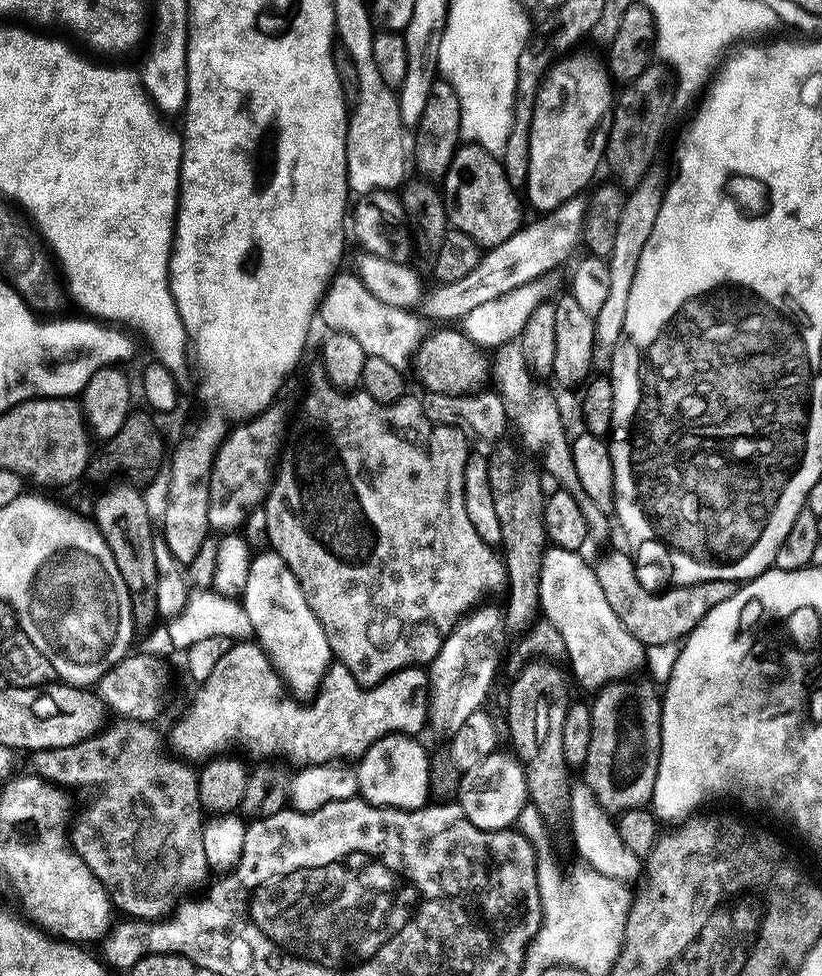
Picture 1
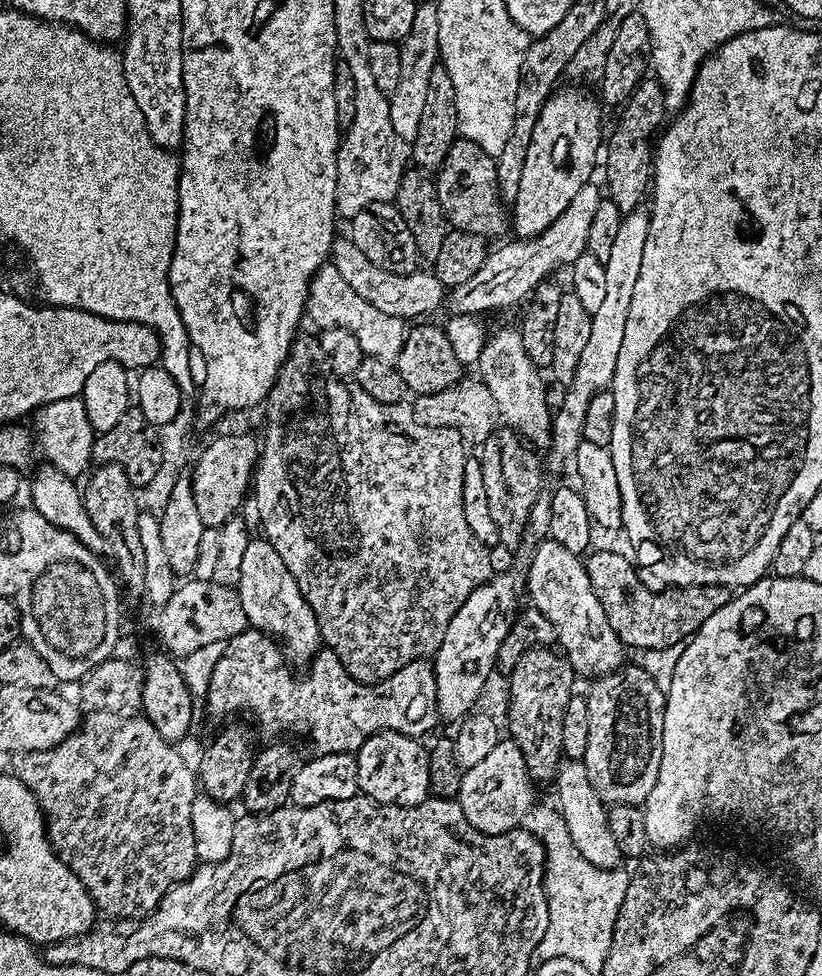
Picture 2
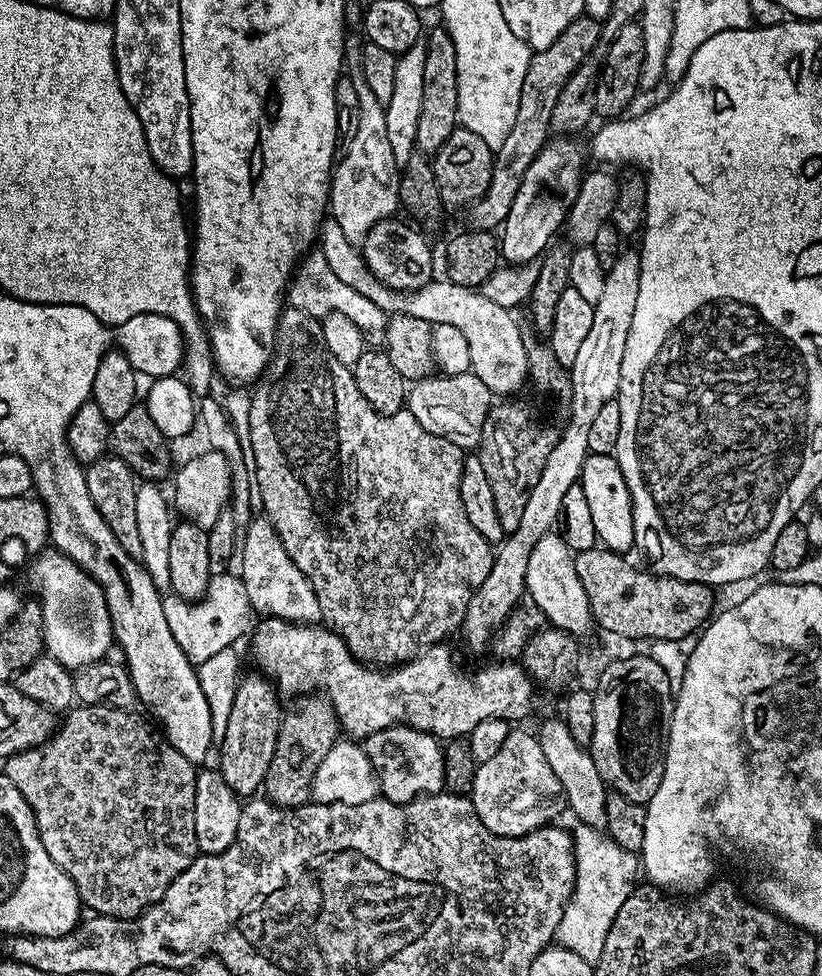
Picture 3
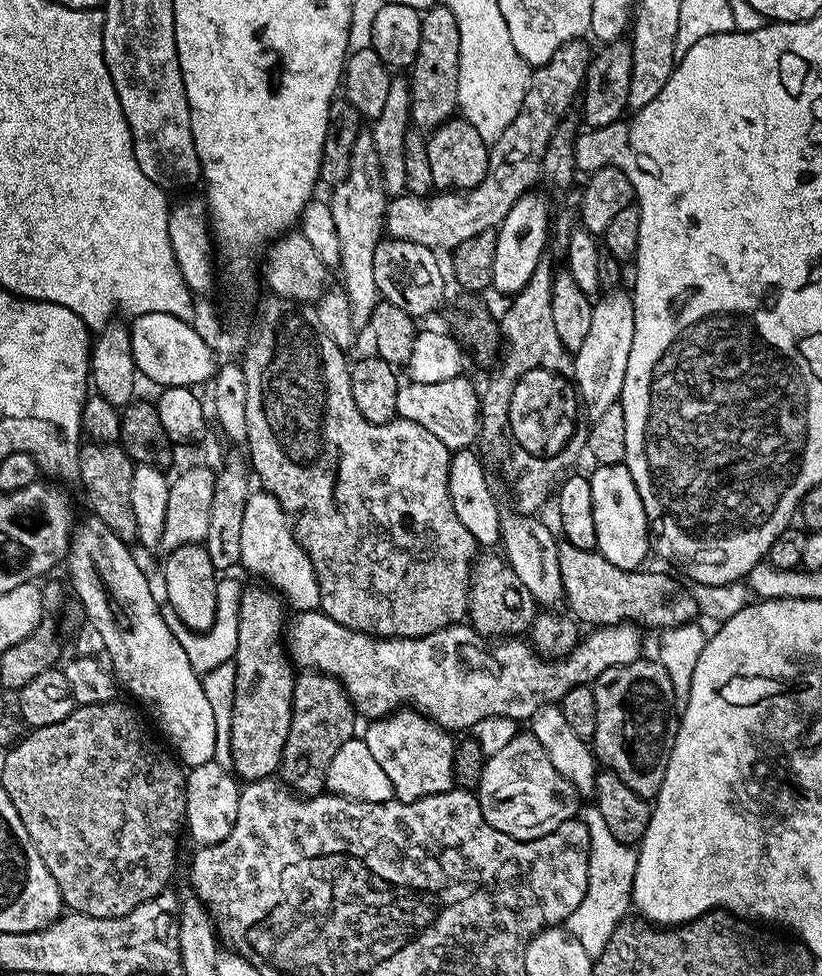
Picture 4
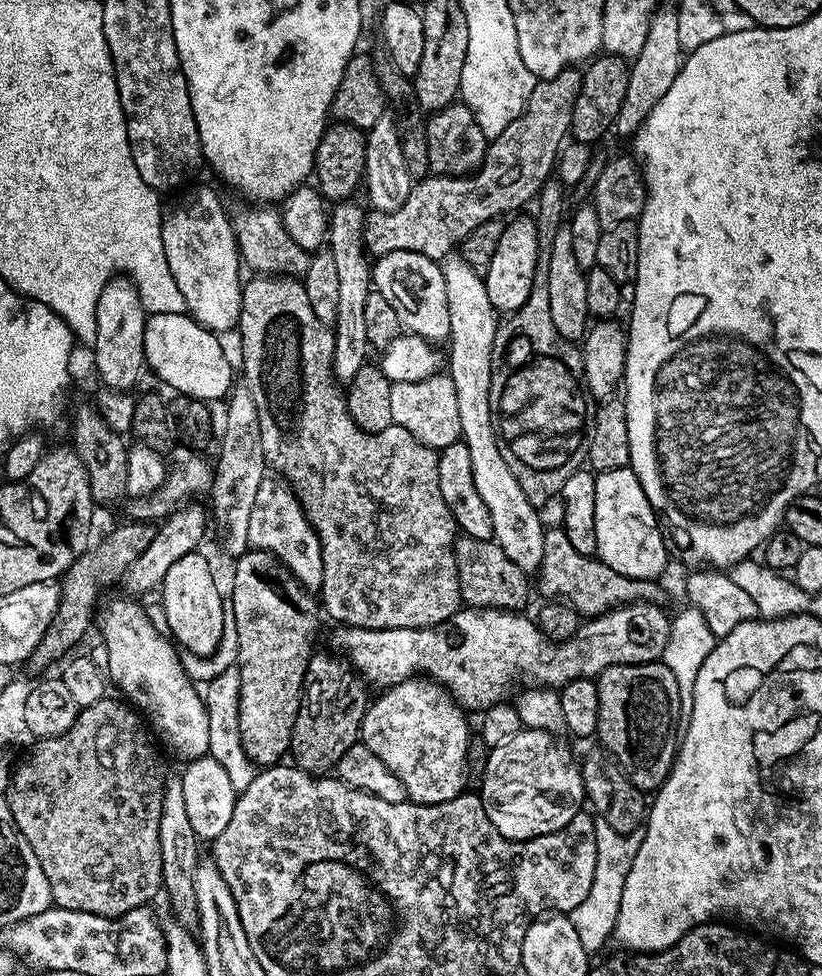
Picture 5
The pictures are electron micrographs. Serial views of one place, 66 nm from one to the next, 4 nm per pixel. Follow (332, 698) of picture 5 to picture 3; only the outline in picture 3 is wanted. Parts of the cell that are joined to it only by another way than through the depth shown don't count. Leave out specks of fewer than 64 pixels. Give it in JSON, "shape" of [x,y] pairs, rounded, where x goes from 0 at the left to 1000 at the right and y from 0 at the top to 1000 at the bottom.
{"shape":[[[366,711],[359,714],[355,726],[344,731],[338,748],[338,760],[333,764],[333,773],[328,777],[328,789],[324,789],[321,798],[320,815],[330,820],[337,828],[358,829],[364,828],[366,824],[376,823],[378,814],[378,802],[383,797],[387,785],[401,772],[404,765],[411,759],[416,747],[412,738],[409,736],[409,728],[398,714],[392,711]]]}

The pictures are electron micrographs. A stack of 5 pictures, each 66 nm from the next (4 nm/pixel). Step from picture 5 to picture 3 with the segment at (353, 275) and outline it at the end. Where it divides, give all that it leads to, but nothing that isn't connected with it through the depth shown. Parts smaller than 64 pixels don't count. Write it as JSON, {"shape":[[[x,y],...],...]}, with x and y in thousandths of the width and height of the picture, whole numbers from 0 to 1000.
{"shape":[[[425,36],[420,40],[418,59],[422,77],[428,79],[431,92],[436,92],[436,133],[431,133],[431,137],[422,140],[420,148],[423,149],[420,152],[417,149],[416,159],[408,165],[406,175],[401,180],[401,221],[403,224],[411,227],[411,232],[416,232],[416,240],[421,240],[423,247],[438,252],[443,249],[443,242],[450,240],[450,236],[459,227],[483,220],[488,207],[487,176],[479,162],[479,156],[474,154],[474,143],[470,141],[467,108],[460,105],[460,100],[455,100],[455,94],[450,92],[450,88],[445,88],[445,80],[440,72],[440,41],[437,36],[434,37]]]}

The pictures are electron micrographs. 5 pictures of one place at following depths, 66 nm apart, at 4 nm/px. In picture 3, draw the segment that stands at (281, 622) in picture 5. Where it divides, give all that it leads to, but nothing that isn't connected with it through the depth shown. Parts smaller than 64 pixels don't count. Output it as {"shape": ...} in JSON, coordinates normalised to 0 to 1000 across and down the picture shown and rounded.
{"shape":[[[310,692],[299,695],[297,693],[288,700],[285,719],[280,723],[279,740],[275,742],[275,752],[265,761],[265,788],[288,818],[310,817],[320,808],[324,789],[328,789],[328,777],[338,760],[343,737],[343,717],[337,706],[320,692]]]}

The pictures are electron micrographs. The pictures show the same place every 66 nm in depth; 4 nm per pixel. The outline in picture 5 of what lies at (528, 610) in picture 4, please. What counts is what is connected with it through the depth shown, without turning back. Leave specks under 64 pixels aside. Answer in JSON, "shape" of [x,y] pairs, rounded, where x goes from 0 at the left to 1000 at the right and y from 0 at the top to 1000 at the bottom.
{"shape":[[[561,548],[554,557],[554,578],[557,580],[560,614],[571,623],[588,625],[636,626],[645,609],[644,589],[616,572],[616,564],[600,552],[588,553]]]}

